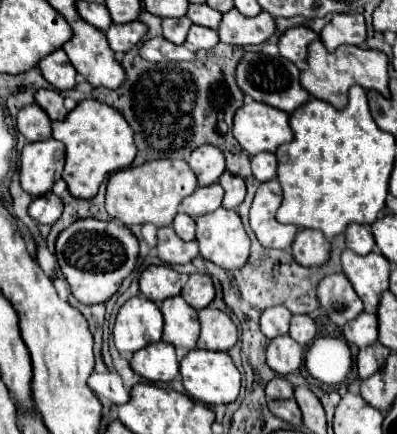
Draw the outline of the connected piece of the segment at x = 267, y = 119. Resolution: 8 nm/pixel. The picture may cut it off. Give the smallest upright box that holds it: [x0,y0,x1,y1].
[232,101,292,155]

